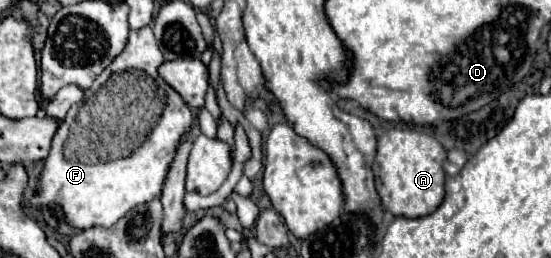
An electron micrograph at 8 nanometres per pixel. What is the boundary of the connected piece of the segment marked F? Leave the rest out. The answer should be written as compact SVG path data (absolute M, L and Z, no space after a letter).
M150 27L130 31L126 49L102 71L94 85L84 93L84 101L70 123L70 133L58 133L50 155L44 161L44 171L38 183L38 193L32 197L34 207L62 205L62 219L74 229L112 227L130 209L150 203L160 197L168 167L176 155L176 147L188 137L194 125L194 113L184 99L158 75L164 55Z

